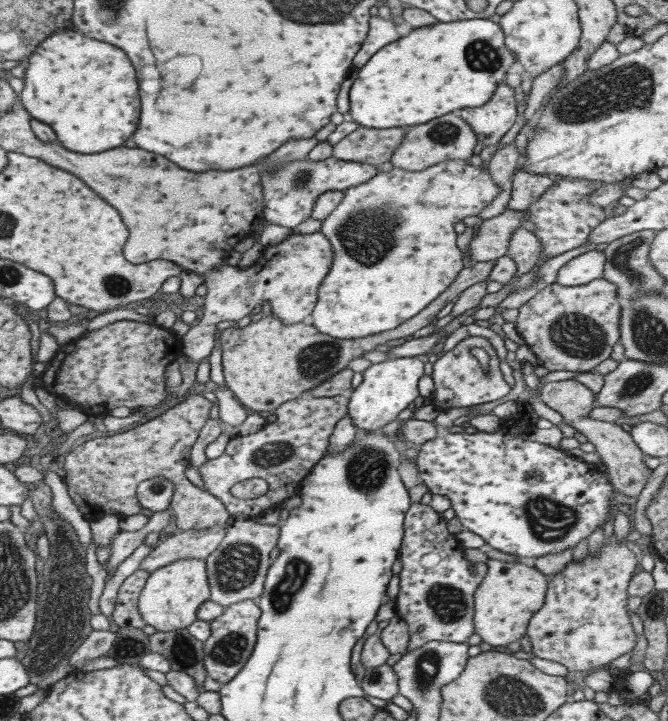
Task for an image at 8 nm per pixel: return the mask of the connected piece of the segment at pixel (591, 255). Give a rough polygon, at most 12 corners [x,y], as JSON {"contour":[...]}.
{"contour":[[587,251],[557,270],[555,282],[582,285],[602,278],[604,256]]}

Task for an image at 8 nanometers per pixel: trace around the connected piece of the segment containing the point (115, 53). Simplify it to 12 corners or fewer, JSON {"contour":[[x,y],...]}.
{"contour":[[46,36],[19,105],[77,154],[137,130],[135,72],[119,48]]}

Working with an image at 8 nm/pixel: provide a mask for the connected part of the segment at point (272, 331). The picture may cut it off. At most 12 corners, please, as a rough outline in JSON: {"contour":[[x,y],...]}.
{"contour":[[494,260],[463,267],[398,327],[331,338],[266,314],[219,332],[225,386],[274,412],[348,362],[430,324]]}

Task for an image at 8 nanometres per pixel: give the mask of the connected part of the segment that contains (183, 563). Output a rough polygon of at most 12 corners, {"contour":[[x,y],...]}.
{"contour":[[204,560],[150,572],[137,599],[156,632],[186,628],[209,598]]}

